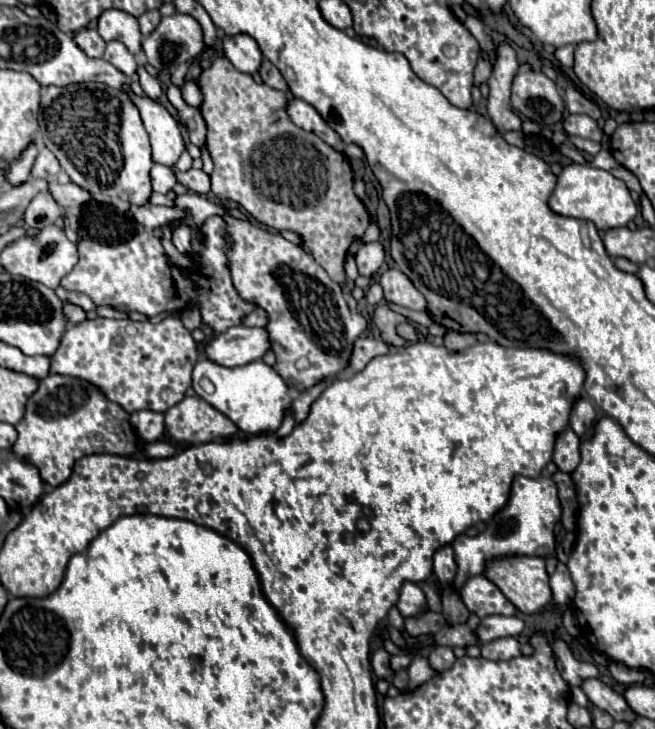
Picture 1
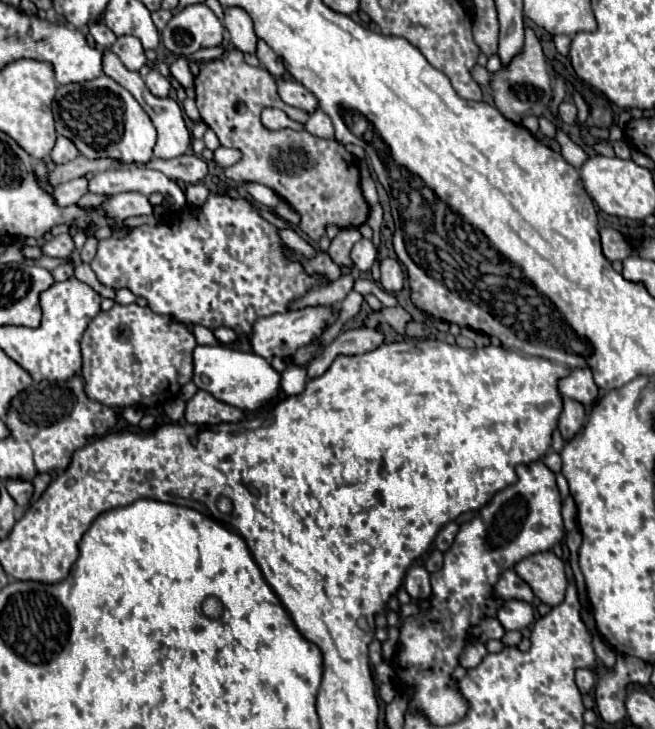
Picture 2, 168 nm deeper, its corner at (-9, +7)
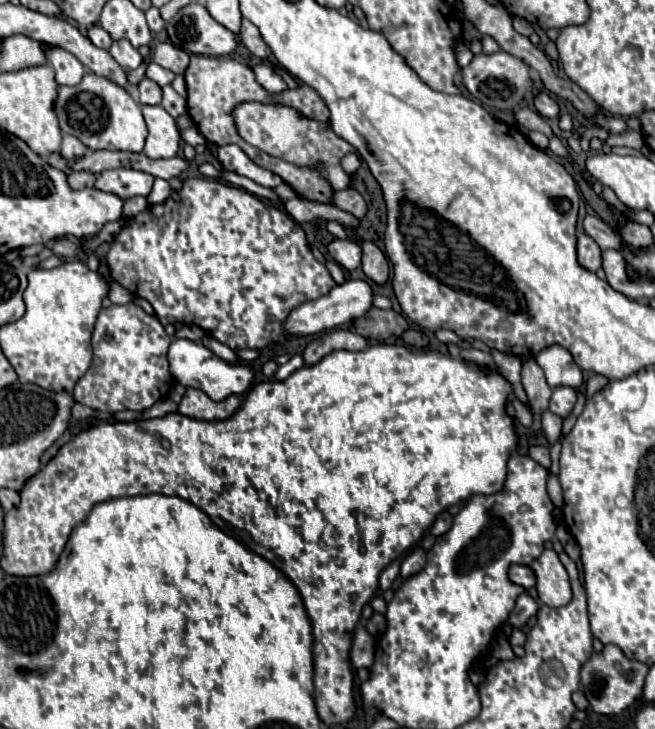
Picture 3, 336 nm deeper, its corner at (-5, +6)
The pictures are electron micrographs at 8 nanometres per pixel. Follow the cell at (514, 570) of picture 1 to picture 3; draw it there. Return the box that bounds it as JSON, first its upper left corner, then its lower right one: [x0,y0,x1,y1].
[530,549,572,607]

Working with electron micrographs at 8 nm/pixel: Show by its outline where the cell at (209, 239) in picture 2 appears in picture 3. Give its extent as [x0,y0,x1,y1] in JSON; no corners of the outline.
[106,177,334,351]

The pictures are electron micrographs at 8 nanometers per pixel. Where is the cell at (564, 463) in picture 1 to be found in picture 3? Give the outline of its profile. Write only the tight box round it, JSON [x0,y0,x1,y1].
[548,387,576,417]

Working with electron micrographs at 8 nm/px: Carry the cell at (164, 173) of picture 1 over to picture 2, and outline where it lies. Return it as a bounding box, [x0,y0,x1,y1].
[88,168,184,206]

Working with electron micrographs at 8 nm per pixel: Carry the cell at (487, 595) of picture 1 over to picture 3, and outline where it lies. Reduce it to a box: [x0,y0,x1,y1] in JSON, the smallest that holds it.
[510,565,536,589]

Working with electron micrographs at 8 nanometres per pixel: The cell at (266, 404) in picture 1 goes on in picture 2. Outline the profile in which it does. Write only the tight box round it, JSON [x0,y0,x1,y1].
[192,346,282,412]

